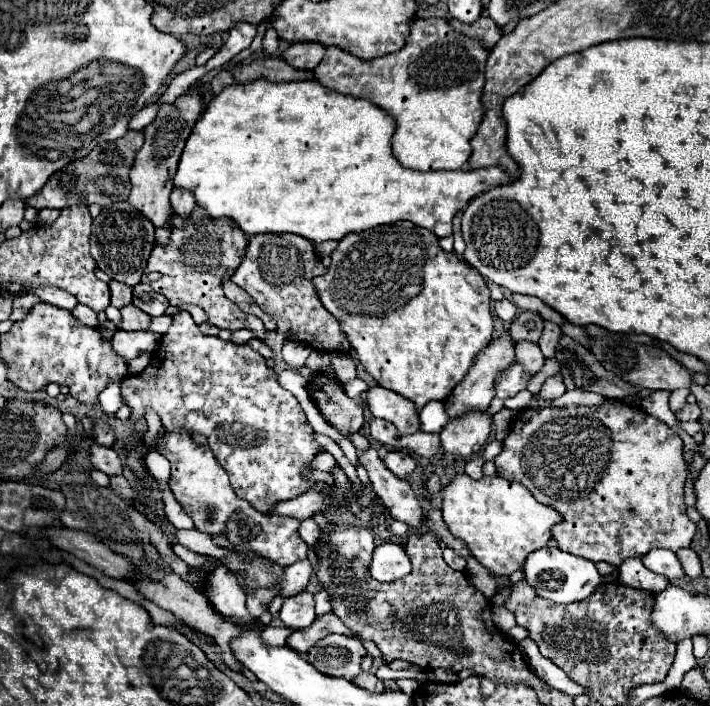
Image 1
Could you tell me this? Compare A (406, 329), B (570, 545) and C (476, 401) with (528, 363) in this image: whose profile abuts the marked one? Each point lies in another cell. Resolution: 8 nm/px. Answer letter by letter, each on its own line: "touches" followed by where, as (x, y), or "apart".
A: apart
B: apart
C: touches (514, 352)

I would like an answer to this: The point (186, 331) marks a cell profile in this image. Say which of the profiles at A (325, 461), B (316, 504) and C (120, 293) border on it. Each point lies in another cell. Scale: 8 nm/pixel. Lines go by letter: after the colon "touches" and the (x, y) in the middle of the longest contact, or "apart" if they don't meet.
A: touches (313, 458)
B: touches (290, 499)
C: apart

